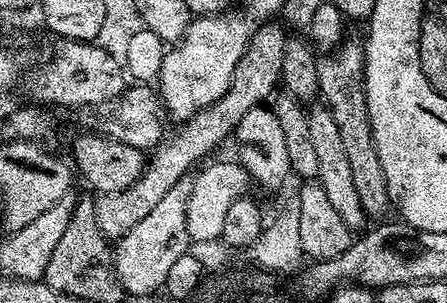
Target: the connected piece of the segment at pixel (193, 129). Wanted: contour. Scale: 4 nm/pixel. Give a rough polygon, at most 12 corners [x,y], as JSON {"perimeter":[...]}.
{"perimeter":[[262,24],[223,98],[178,123],[127,190],[93,200],[106,240],[127,235],[281,84],[287,33]]}

